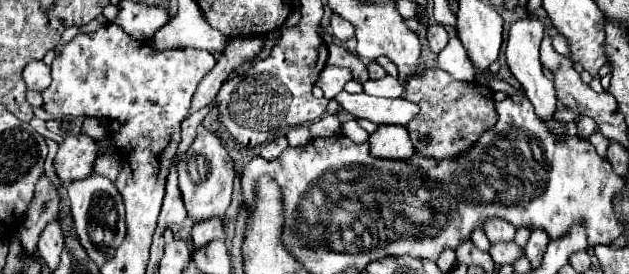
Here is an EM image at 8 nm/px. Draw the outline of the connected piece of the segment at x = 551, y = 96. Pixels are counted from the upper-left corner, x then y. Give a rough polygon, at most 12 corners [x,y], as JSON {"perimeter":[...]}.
{"perimeter":[[517,20],[509,30],[507,64],[539,118],[555,122],[555,86],[543,76],[539,44],[543,24]]}

